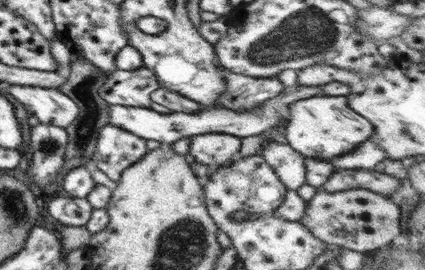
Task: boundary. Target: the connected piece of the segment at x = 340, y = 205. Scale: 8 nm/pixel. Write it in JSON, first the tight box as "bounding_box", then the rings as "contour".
{"bounding_box":[299,188,401,253],"contour":[[[359,188],[335,193],[326,193],[317,189],[315,196],[308,202],[306,215],[299,223],[330,247],[341,246],[365,253],[377,250],[398,237],[401,231],[400,219],[400,208],[389,201],[389,197],[379,193],[371,193],[367,189]]]}

